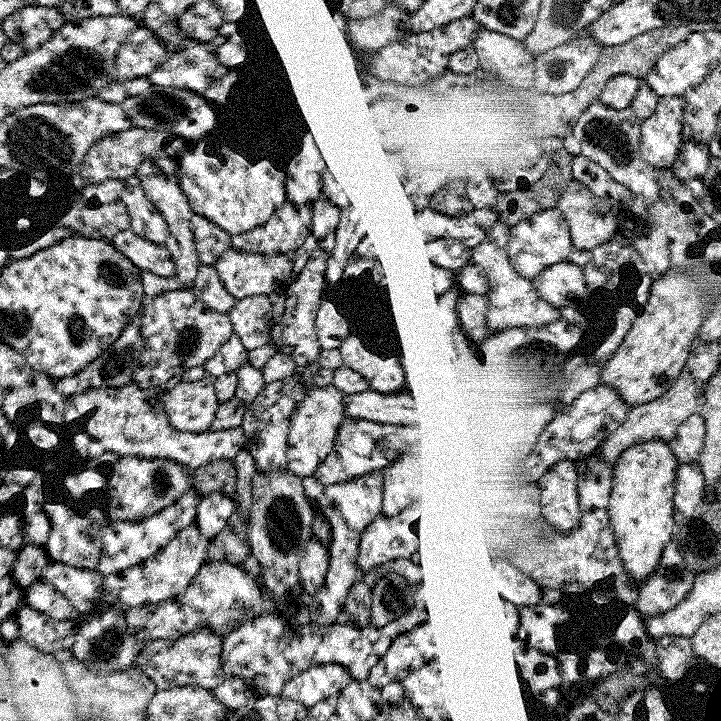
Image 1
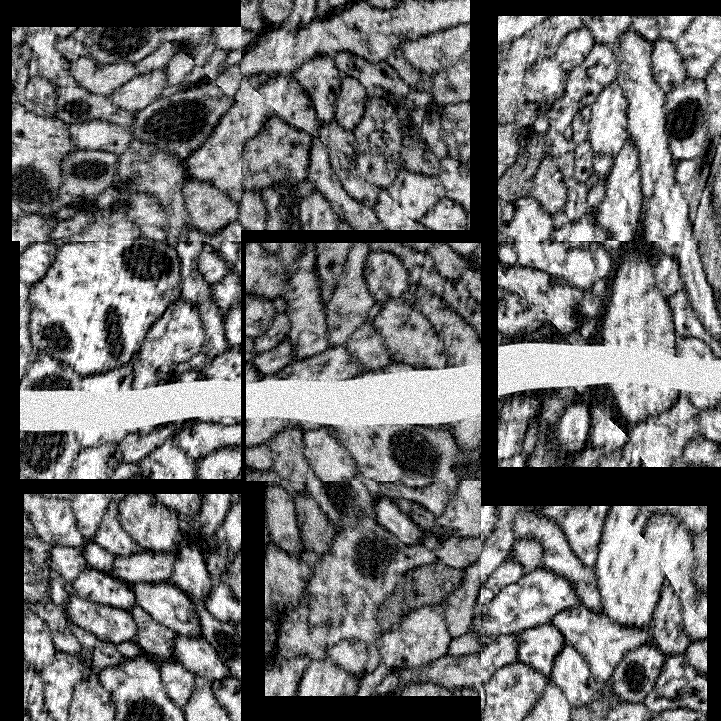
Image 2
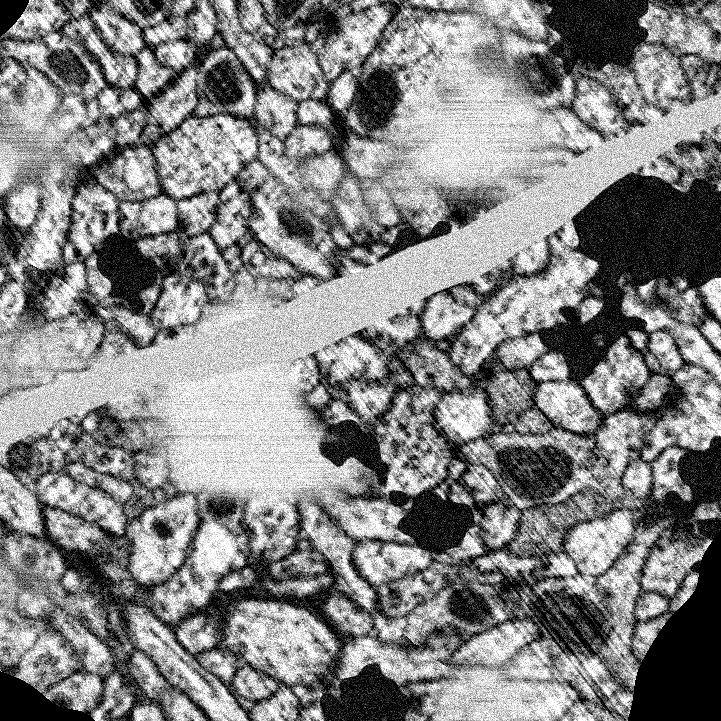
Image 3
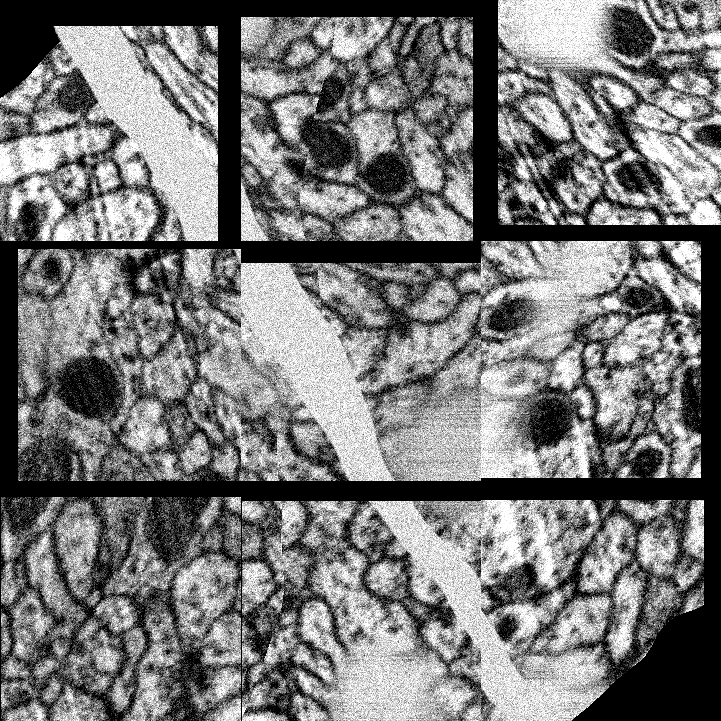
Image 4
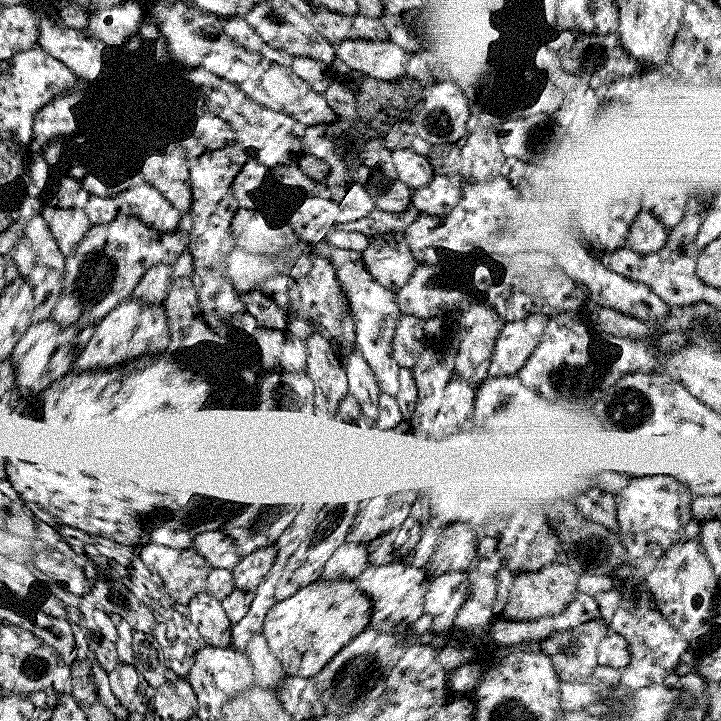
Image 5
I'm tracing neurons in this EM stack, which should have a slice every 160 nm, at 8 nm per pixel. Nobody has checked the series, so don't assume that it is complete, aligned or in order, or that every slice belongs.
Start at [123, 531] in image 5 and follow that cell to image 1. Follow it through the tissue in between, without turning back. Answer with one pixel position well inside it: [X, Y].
[63, 308]

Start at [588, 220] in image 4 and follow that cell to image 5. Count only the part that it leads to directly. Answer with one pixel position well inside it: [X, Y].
[313, 626]

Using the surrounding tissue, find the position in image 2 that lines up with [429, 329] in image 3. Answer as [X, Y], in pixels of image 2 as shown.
[271, 370]

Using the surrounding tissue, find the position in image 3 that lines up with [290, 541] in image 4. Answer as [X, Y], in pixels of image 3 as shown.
[525, 348]

